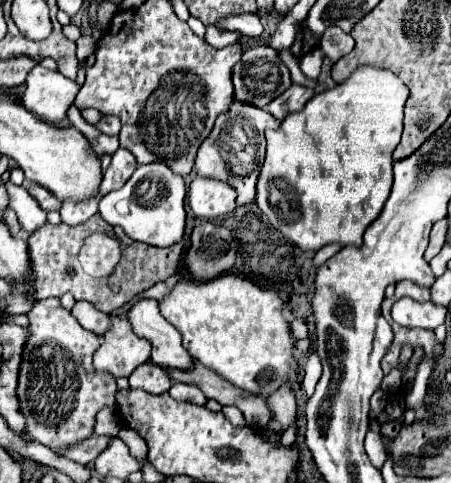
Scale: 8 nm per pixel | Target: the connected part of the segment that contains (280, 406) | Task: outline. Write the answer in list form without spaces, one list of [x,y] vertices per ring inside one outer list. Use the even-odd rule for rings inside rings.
[[[278,390],[276,396],[270,396],[270,410],[274,412],[272,422],[278,422],[284,430],[296,422],[296,400],[292,390]]]

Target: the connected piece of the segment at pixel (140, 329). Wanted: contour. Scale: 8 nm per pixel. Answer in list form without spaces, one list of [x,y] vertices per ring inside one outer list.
[[[138,298],[126,312],[134,334],[150,340],[152,362],[162,368],[190,368],[192,356],[182,346],[182,336],[164,320],[158,300]]]

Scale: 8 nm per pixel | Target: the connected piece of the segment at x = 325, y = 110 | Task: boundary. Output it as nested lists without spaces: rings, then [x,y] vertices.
[[[362,66],[356,72],[352,72],[352,76],[348,80],[344,80],[340,86],[326,90],[322,94],[316,94],[300,112],[290,112],[286,116],[286,120],[282,120],[282,128],[278,130],[266,130],[266,160],[258,178],[258,194],[256,194],[256,204],[260,206],[260,210],[266,214],[268,222],[280,230],[290,242],[294,242],[300,250],[320,250],[326,244],[332,242],[340,242],[342,246],[360,246],[362,244],[362,234],[364,230],[378,218],[378,214],[384,208],[384,202],[390,196],[390,188],[392,188],[392,152],[400,142],[402,136],[402,120],[404,120],[404,106],[408,100],[408,88],[406,84],[402,84],[402,80],[398,76],[394,76],[390,70],[378,70],[372,66]]]

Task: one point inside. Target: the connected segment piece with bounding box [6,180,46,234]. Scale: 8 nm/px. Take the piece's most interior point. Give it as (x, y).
(31, 217)

